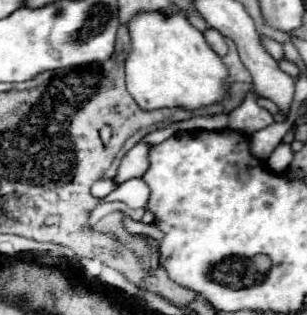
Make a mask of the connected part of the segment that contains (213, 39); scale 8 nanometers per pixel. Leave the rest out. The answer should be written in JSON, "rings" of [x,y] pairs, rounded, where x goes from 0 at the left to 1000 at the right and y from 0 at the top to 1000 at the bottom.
{"rings":[[[674,86],[661,111],[668,111],[668,130],[681,137],[681,149],[687,149],[700,168],[713,168],[720,181],[733,181],[733,168],[739,168],[739,137],[733,137],[733,117],[726,117],[707,92],[687,92],[687,86]]]}

